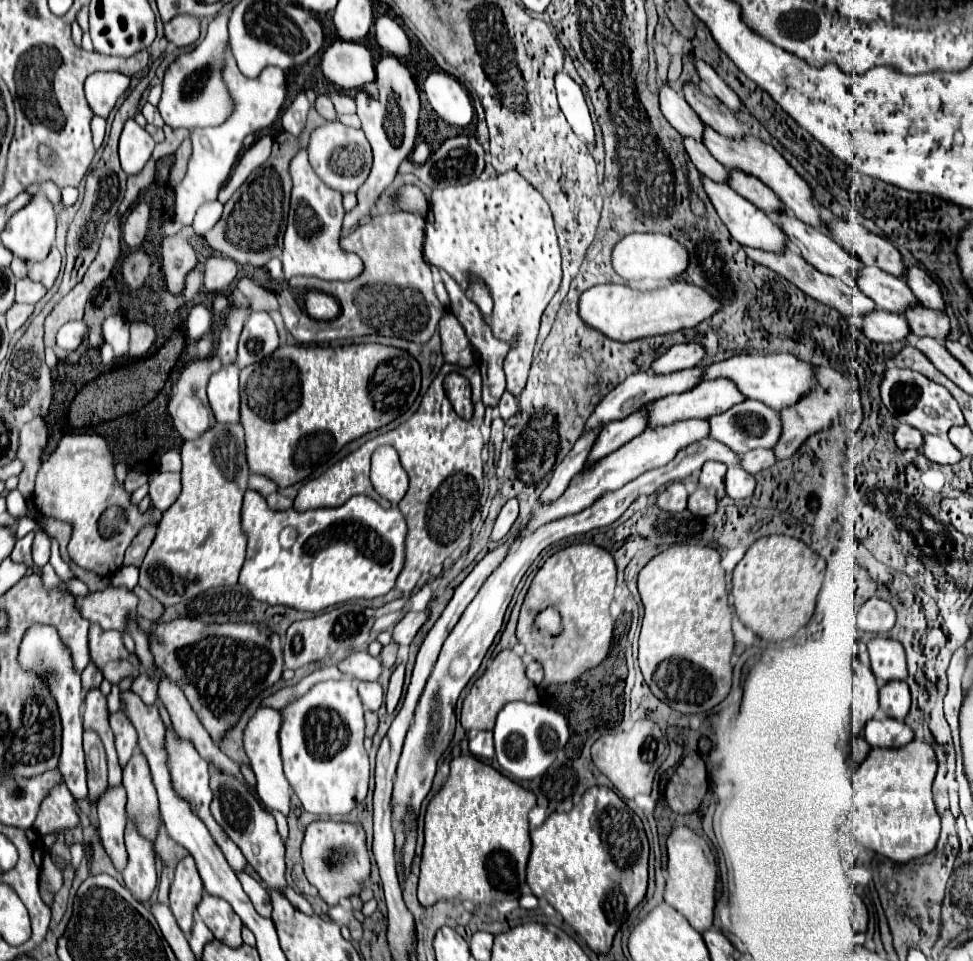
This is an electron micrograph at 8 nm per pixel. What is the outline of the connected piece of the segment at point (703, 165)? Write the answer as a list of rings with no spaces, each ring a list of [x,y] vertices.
[[[686,137],[686,139],[684,139],[684,147],[686,147],[686,153],[690,155],[692,163],[696,165],[696,169],[698,169],[704,177],[708,177],[708,179],[712,179],[712,181],[716,181],[716,183],[728,183],[728,169],[726,169],[722,163],[718,163],[718,161],[710,155],[710,151],[706,151],[706,147],[704,147],[702,143]]]

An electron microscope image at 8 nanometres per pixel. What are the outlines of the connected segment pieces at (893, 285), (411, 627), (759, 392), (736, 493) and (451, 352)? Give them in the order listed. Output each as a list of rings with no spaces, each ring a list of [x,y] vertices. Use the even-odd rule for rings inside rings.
[[[862,267],[856,281],[860,289],[878,305],[878,309],[904,315],[910,307],[920,305],[906,281],[886,275],[878,267]]]
[[[426,609],[422,613],[408,611],[404,615],[404,619],[394,627],[394,643],[398,643],[398,645],[410,645],[412,639],[414,639],[414,635],[426,623],[428,617],[430,617],[430,609]]]
[[[776,353],[776,355],[738,355],[714,365],[708,365],[704,369],[704,381],[718,379],[718,377],[730,377],[738,389],[748,397],[766,403],[774,409],[786,409],[792,407],[798,399],[810,395],[816,387],[816,367],[812,363],[806,363],[792,353]]]
[[[728,467],[726,473],[726,491],[732,499],[746,499],[754,493],[756,479],[748,471],[742,471],[742,467]]]
[[[444,313],[440,319],[440,335],[442,335],[442,353],[446,357],[446,363],[468,367],[474,363],[472,345],[468,347],[466,333],[462,331],[462,325],[452,313]]]

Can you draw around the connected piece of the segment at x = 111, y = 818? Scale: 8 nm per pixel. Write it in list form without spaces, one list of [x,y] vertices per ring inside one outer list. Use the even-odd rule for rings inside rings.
[[[108,787],[108,791],[98,801],[98,819],[100,819],[100,839],[112,859],[118,873],[124,871],[128,863],[124,829],[126,829],[126,791],[124,787]]]

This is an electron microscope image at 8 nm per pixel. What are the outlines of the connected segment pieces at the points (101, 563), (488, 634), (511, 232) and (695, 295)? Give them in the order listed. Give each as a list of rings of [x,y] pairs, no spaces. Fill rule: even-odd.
[[[86,433],[64,435],[58,447],[42,463],[36,475],[34,505],[44,517],[54,517],[58,521],[66,521],[72,525],[72,537],[68,543],[68,553],[72,561],[98,575],[110,575],[116,569],[120,569],[124,551],[136,537],[136,533],[142,529],[142,525],[150,521],[158,523],[162,517],[162,513],[154,507],[150,507],[144,515],[140,515],[138,507],[130,503],[130,493],[126,493],[124,487],[114,477],[112,451],[106,439],[100,435],[86,435]],[[118,503],[126,511],[128,527],[120,535],[104,539],[98,531],[98,519],[108,507]]]
[[[702,439],[698,443],[692,443],[688,447],[684,447],[682,451],[678,451],[678,455],[664,467],[658,469],[650,469],[646,473],[642,473],[640,477],[636,477],[634,481],[626,483],[622,489],[618,491],[610,491],[606,495],[602,495],[594,505],[590,505],[588,509],[580,511],[578,515],[570,515],[570,517],[562,517],[556,519],[552,523],[542,525],[538,531],[534,531],[532,535],[524,537],[522,543],[512,549],[506,559],[500,563],[500,567],[486,579],[486,583],[482,585],[482,589],[478,591],[478,595],[472,599],[472,603],[466,607],[466,611],[462,613],[460,621],[456,623],[456,627],[452,629],[452,633],[448,635],[448,639],[444,641],[444,647],[438,655],[438,661],[432,669],[432,675],[426,683],[426,689],[418,701],[416,713],[414,713],[414,723],[406,735],[404,741],[404,749],[402,749],[402,757],[398,761],[398,775],[394,781],[394,809],[392,809],[392,829],[396,835],[396,851],[398,847],[402,847],[404,839],[406,839],[406,831],[408,827],[404,825],[404,817],[408,813],[408,809],[414,809],[414,813],[420,811],[420,803],[422,799],[428,795],[430,787],[432,787],[432,779],[436,773],[436,765],[438,759],[442,757],[442,753],[448,749],[452,735],[454,735],[454,727],[456,727],[456,703],[458,697],[462,693],[462,689],[468,685],[468,681],[472,679],[472,675],[478,671],[488,647],[492,645],[496,633],[502,627],[502,619],[504,613],[508,609],[508,603],[514,595],[514,589],[518,587],[520,579],[524,577],[524,573],[528,571],[528,567],[534,563],[534,559],[540,555],[542,549],[546,549],[548,545],[572,537],[572,535],[580,535],[580,533],[588,533],[592,529],[604,527],[614,523],[626,509],[628,505],[640,497],[640,495],[650,495],[656,493],[662,485],[672,483],[672,481],[682,481],[688,475],[696,473],[702,469],[702,465],[706,461],[722,461],[726,465],[738,465],[740,455],[730,451],[730,447],[726,447],[724,443],[718,443],[716,439]]]
[[[506,171],[498,177],[490,179],[474,179],[466,185],[456,187],[444,187],[434,189],[430,195],[430,209],[426,215],[426,239],[424,239],[424,257],[430,265],[446,271],[450,277],[454,277],[462,289],[468,287],[468,273],[478,275],[490,289],[494,299],[494,311],[488,319],[484,319],[494,337],[506,343],[514,343],[510,353],[504,359],[504,373],[508,391],[512,395],[502,395],[500,399],[500,417],[508,421],[510,417],[518,415],[518,395],[522,393],[530,363],[532,363],[532,349],[538,337],[540,317],[554,297],[554,293],[560,287],[562,269],[560,269],[560,247],[554,231],[554,221],[548,203],[544,197],[518,173],[518,171]]]
[[[674,281],[652,291],[630,289],[626,285],[594,285],[578,299],[580,319],[608,339],[622,343],[696,327],[700,321],[710,319],[710,315],[714,315],[720,307],[722,299],[710,295],[702,287],[692,287],[684,281]]]

